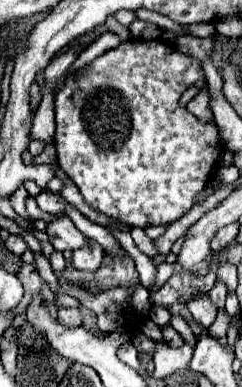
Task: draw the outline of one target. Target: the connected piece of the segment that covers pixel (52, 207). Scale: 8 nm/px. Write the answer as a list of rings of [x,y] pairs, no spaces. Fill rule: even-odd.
[[[40,192],[36,196],[36,204],[42,212],[48,212],[48,214],[62,214],[64,212],[64,202],[50,192]]]

